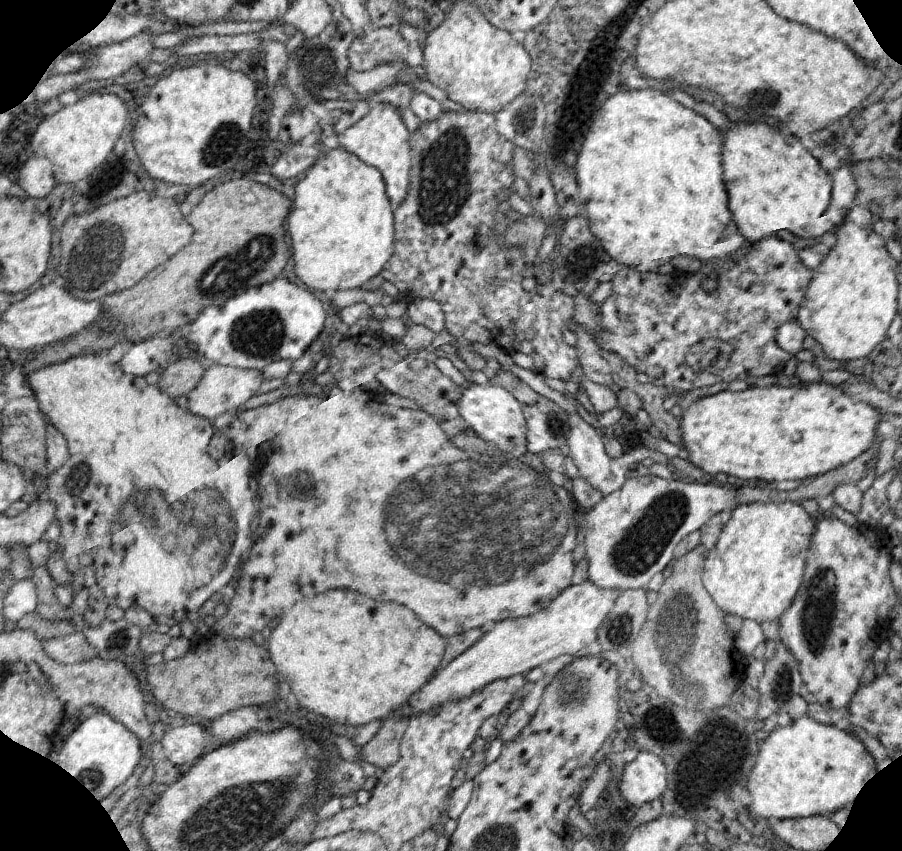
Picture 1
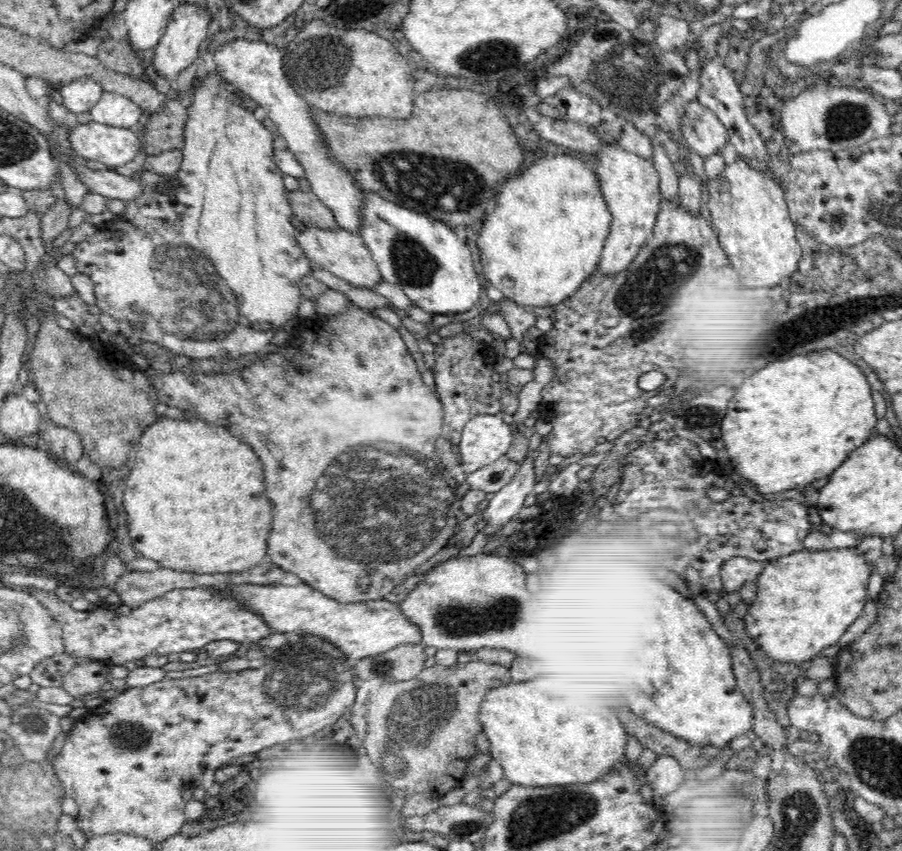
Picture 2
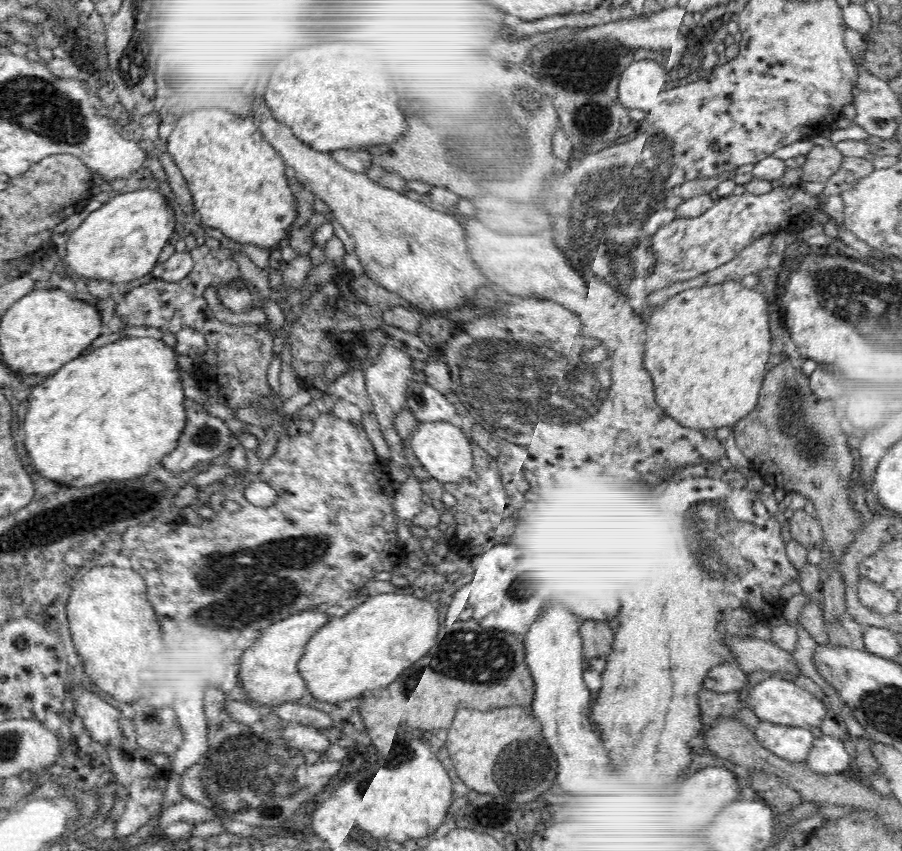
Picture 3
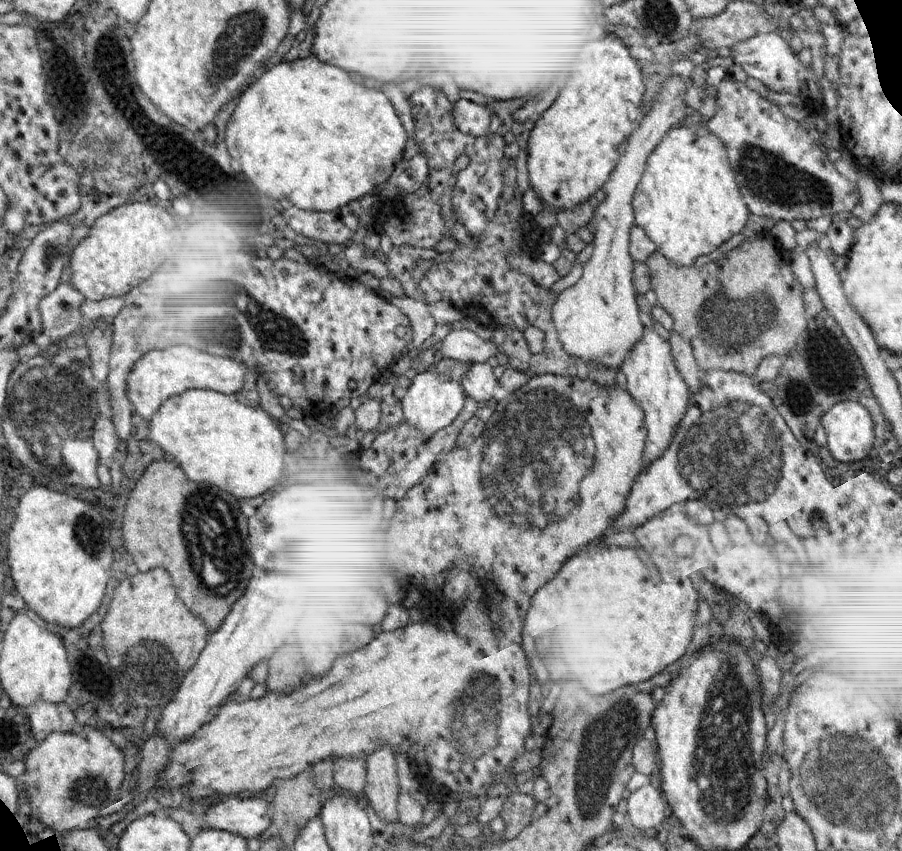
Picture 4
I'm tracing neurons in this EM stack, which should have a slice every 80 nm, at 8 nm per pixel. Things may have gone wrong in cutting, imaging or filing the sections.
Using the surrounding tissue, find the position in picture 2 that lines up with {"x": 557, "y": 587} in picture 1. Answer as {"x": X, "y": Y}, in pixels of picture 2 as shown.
{"x": 366, "y": 590}

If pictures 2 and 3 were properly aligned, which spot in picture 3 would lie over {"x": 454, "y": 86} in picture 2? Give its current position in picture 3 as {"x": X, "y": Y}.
{"x": 421, "y": 733}

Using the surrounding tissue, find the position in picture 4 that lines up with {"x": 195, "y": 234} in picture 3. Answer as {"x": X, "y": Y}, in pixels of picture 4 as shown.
{"x": 514, "y": 121}

